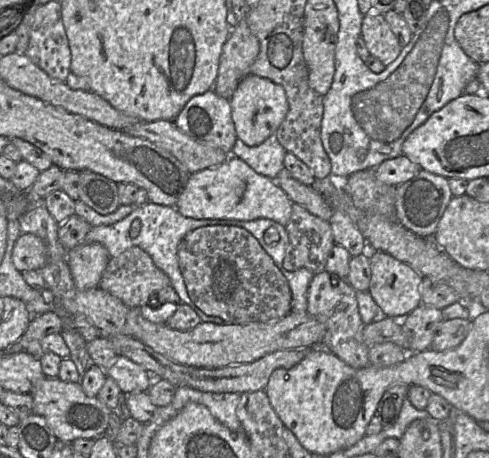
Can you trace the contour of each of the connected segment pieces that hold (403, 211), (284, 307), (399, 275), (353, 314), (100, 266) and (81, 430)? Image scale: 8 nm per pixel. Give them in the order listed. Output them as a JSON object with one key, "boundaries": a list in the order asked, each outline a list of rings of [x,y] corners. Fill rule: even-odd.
{"boundaries":[[[[421,170],[412,179],[396,186],[395,206],[398,221],[423,238],[432,238],[453,195],[448,178]]],[[[204,226],[187,233],[178,245],[178,263],[183,276],[185,286],[190,299],[206,315],[220,317],[224,323],[228,324],[249,324],[254,322],[266,322],[275,319],[281,319],[291,312],[292,294],[288,281],[276,266],[273,259],[261,247],[258,240],[246,229],[239,226]]],[[[371,251],[371,280],[368,293],[380,309],[380,315],[393,319],[403,319],[422,304],[420,284],[423,277],[409,265],[399,261],[388,253]]],[[[326,270],[314,274],[307,291],[307,312],[325,326],[325,335],[320,343],[324,349],[353,368],[370,365],[369,347],[362,342],[365,324],[359,314],[356,290],[347,281]]],[[[84,242],[68,250],[67,264],[75,288],[80,291],[98,288],[110,258],[99,243]]],[[[46,377],[35,385],[30,394],[33,398],[33,413],[44,417],[57,439],[65,442],[79,438],[96,440],[106,434],[112,410],[97,397],[87,396],[80,382]]]]}

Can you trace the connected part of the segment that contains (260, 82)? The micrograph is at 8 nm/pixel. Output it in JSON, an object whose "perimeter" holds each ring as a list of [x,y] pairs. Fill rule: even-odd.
{"perimeter":[[[252,74],[239,82],[229,101],[237,138],[248,146],[257,146],[276,133],[289,110],[288,99],[283,86],[267,78]]]}

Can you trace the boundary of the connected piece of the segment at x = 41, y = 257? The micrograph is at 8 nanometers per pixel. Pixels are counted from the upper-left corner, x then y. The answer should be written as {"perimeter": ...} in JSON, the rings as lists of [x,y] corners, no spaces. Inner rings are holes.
{"perimeter":[[[32,233],[21,234],[13,246],[12,262],[20,272],[42,268],[47,262],[44,242]]]}

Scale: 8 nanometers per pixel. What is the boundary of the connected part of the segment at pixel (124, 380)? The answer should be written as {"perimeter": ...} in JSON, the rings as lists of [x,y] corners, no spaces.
{"perimeter":[[[120,355],[114,364],[105,370],[105,373],[117,383],[124,394],[147,392],[154,380],[142,366]]]}

